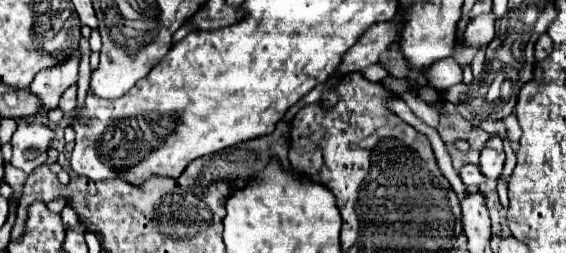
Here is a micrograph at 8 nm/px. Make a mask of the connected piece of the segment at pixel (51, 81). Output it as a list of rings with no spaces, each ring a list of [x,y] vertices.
[[[76,48],[64,62],[58,66],[40,70],[30,86],[30,90],[44,102],[46,110],[52,110],[58,106],[58,100],[62,92],[78,82],[78,66],[80,66],[82,52]]]

